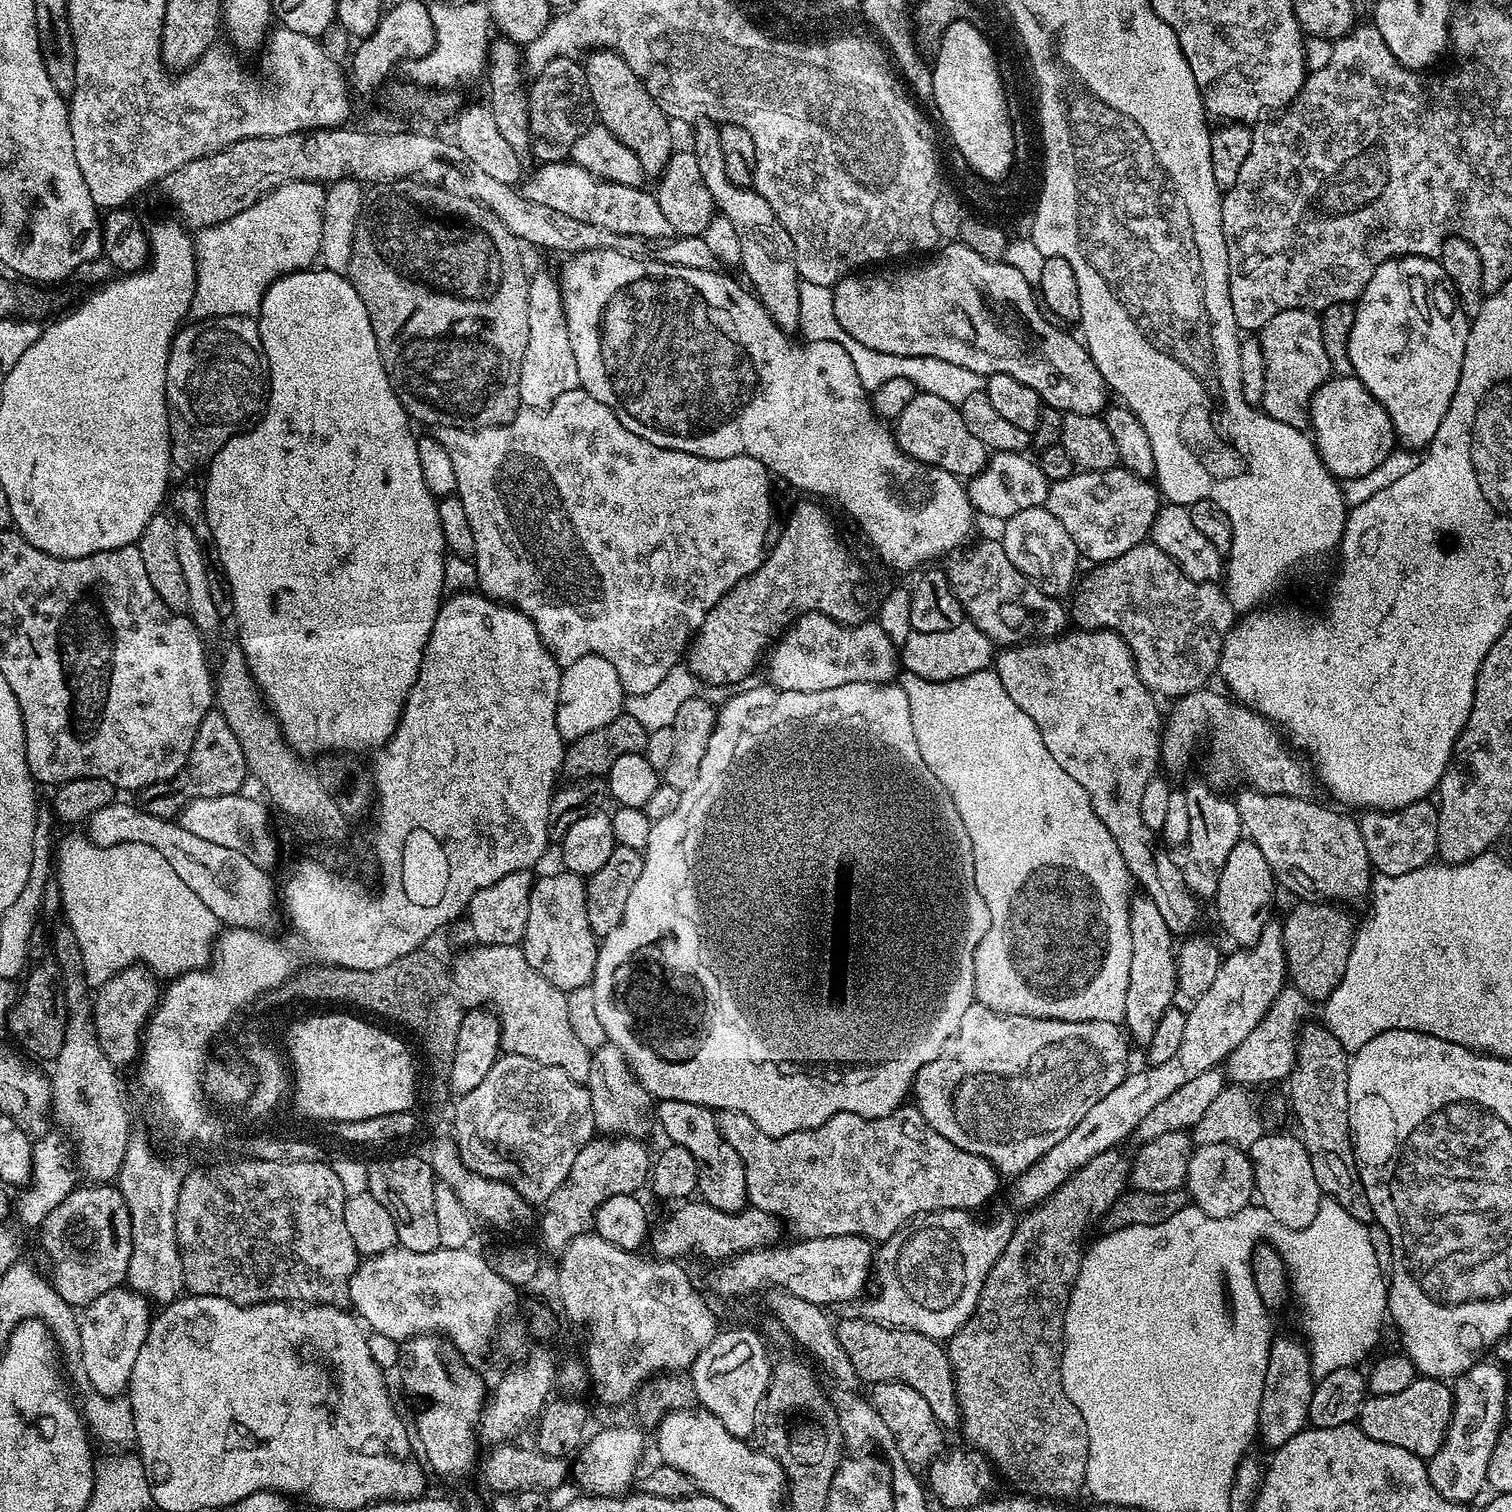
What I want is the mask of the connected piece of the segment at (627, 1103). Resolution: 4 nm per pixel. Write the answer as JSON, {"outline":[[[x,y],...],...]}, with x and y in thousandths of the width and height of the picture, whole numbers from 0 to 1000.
{"outline":[[[401,690],[392,696],[390,710],[388,718],[390,724],[390,731],[393,734],[394,749],[403,752],[426,750],[433,746],[433,726],[422,716],[417,708],[411,694]]]}

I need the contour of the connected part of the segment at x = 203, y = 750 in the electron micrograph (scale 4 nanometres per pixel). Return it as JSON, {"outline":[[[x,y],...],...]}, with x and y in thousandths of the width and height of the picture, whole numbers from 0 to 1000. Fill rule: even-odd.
{"outline":[[[141,470],[134,475],[131,480],[131,485],[128,488],[128,493],[120,507],[120,509],[114,516],[109,516],[108,519],[101,519],[95,522],[94,526],[98,530],[94,532],[96,537],[109,541],[118,540],[119,536],[126,530],[131,528],[144,528],[149,525],[157,525],[165,515],[163,499],[160,497],[158,489],[149,478],[147,471]]]}

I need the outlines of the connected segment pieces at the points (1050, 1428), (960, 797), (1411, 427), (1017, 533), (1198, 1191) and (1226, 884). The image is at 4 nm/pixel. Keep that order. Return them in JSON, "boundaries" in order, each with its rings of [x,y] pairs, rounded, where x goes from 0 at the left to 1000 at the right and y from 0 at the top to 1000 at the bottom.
{"boundaries":[[[[737,759],[726,763],[726,766],[721,766],[721,769],[718,769],[718,771],[716,771],[708,780],[702,782],[702,784],[700,784],[700,787],[697,787],[697,790],[692,791],[688,796],[685,797],[679,803],[675,804],[677,804],[675,807],[671,808],[668,821],[665,821],[665,827],[661,830],[660,835],[657,835],[655,843],[652,843],[652,848],[649,851],[649,856],[646,862],[645,869],[626,887],[627,900],[631,909],[632,924],[635,931],[634,944],[634,946],[638,946],[638,951],[641,952],[640,954],[645,960],[651,961],[661,973],[662,971],[664,974],[675,974],[679,978],[683,979],[688,983],[688,988],[687,987],[687,989],[688,990],[695,991],[698,993],[708,993],[708,989],[712,989],[714,987],[716,987],[718,984],[718,967],[720,966],[721,951],[718,946],[718,940],[716,940],[716,935],[713,935],[713,930],[710,930],[710,927],[708,927],[708,925],[702,917],[702,909],[701,908],[701,901],[704,895],[704,872],[706,866],[706,856],[709,854],[709,849],[713,845],[714,835],[718,827],[717,817],[719,816],[722,807],[727,808],[730,805],[738,797],[738,794],[743,790],[747,783],[747,767],[745,764],[743,765],[741,761],[740,759]]],[[[655,441],[630,450],[613,450],[612,448],[598,443],[595,445],[594,452],[597,456],[599,456],[599,462],[602,462],[602,478],[604,480],[607,499],[610,499],[610,504],[612,504],[615,512],[618,512],[618,515],[620,515],[622,520],[627,523],[636,541],[636,546],[639,546],[639,552],[643,560],[644,583],[655,604],[655,612],[649,623],[647,623],[647,628],[644,631],[646,661],[655,668],[671,672],[741,677],[745,668],[745,652],[747,650],[747,580],[742,565],[739,565],[737,554],[734,554],[734,550],[731,549],[726,538],[724,538],[718,522],[716,522],[716,520],[713,520],[713,517],[710,517],[710,515],[708,515],[708,512],[705,512],[705,509],[702,509],[702,507],[700,507],[700,504],[694,501],[694,496],[692,496],[689,485],[687,485],[687,480],[683,477],[681,472],[676,472],[676,470],[671,467],[660,446]]],[[[927,169],[925,172],[917,172],[909,179],[909,184],[903,187],[903,192],[901,192],[899,198],[896,199],[897,207],[896,208],[896,216],[893,218],[893,239],[897,249],[909,261],[910,265],[919,274],[919,279],[923,285],[924,292],[931,298],[944,297],[945,292],[951,287],[951,282],[954,282],[954,276],[956,276],[956,271],[959,271],[959,266],[962,263],[962,258],[964,258],[964,250],[967,247],[968,241],[968,232],[970,231],[970,224],[971,223],[971,215],[972,210],[966,203],[966,199],[963,197],[963,192],[960,185],[956,181],[952,171],[946,169]]],[[[692,335],[676,337],[676,340],[671,340],[667,344],[663,345],[663,349],[665,369],[668,369],[668,372],[676,377],[679,384],[686,386],[692,394],[704,396],[704,394],[706,395],[710,391],[713,384],[712,372],[715,372],[716,368],[710,361],[710,356],[708,356],[702,345],[700,345],[700,343],[697,343]]],[[[795,757],[789,761],[786,772],[786,793],[796,804],[813,806],[829,794],[830,776],[826,763],[813,757]]],[[[821,554],[816,560],[816,562],[813,562],[813,566],[811,567],[811,573],[808,573],[808,578],[806,581],[806,589],[803,593],[804,606],[807,608],[810,618],[815,622],[815,625],[829,624],[835,618],[836,613],[840,610],[841,606],[839,605],[841,603],[841,587],[843,588],[841,576],[840,573],[837,573],[837,567],[835,565],[835,562],[832,562],[832,560],[829,560],[828,556]]]]}

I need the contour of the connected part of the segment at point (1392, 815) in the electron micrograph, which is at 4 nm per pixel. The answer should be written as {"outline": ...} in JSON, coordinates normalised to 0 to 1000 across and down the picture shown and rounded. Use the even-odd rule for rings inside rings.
{"outline":[[[938,529],[929,534],[921,534],[919,537],[905,536],[899,540],[901,557],[908,575],[914,579],[933,578],[933,575],[942,574],[951,566],[950,532]]]}

